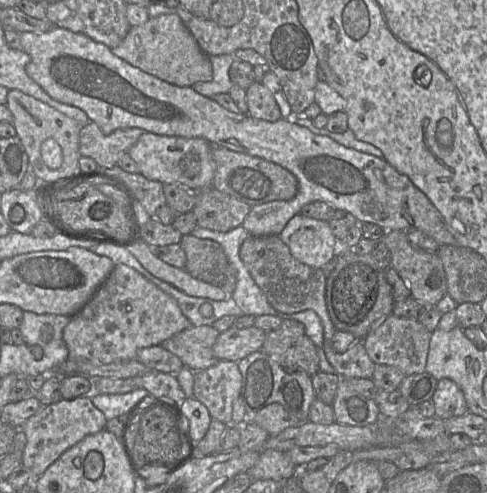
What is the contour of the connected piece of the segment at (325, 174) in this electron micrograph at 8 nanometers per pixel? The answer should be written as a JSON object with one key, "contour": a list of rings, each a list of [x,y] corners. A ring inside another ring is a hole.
{"contour":[[[52,27],[47,32],[20,33],[21,50],[30,56],[26,73],[50,97],[83,110],[104,134],[117,129],[139,128],[161,136],[201,138],[212,146],[252,155],[278,164],[289,170],[298,185],[297,193],[290,199],[252,206],[244,222],[250,235],[280,236],[287,223],[308,203],[323,201],[335,209],[350,212],[357,222],[374,222],[386,230],[422,228],[438,236],[460,237],[443,210],[409,174],[392,164],[385,156],[344,145],[329,136],[318,135],[288,118],[268,121],[254,117],[246,111],[231,112],[212,98],[196,92],[193,87],[176,86],[132,66],[113,54],[105,44],[88,36],[61,27]]]}

